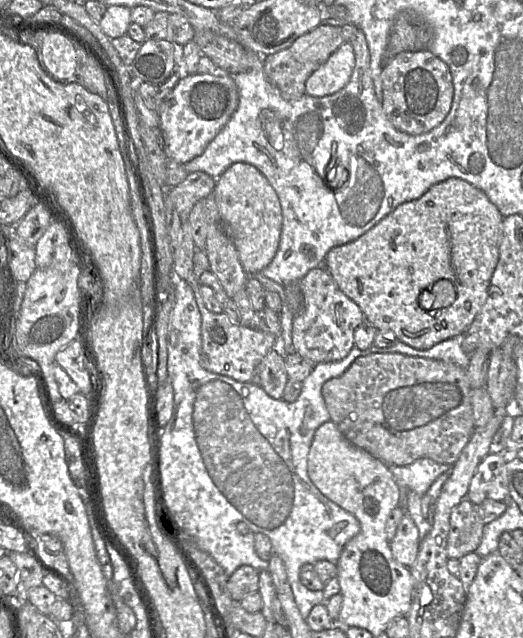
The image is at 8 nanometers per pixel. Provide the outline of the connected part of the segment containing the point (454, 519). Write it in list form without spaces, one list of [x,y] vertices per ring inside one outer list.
[[[467,498],[461,501],[450,515],[448,558],[460,559],[474,552],[481,542],[484,526],[485,523],[477,511],[477,505]]]

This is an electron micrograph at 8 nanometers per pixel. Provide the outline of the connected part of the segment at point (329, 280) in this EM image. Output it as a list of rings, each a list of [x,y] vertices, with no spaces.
[[[324,267],[311,269],[299,282],[304,297],[305,308],[295,316],[292,326],[293,351],[307,359],[312,364],[339,361],[346,357],[355,346],[354,332],[365,320],[359,306],[349,299],[337,286],[332,276]]]

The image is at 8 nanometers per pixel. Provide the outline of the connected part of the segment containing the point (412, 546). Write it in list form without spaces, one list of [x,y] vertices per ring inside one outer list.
[[[409,514],[402,517],[394,538],[390,541],[390,549],[395,560],[410,568],[416,561],[419,550],[419,531]]]

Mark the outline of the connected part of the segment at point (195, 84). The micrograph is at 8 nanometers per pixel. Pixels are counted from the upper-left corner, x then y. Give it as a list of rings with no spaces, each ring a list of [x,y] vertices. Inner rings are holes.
[[[218,71],[214,74],[184,74],[160,107],[160,129],[168,159],[185,164],[201,155],[211,140],[225,126],[238,107],[239,93],[232,75]]]

